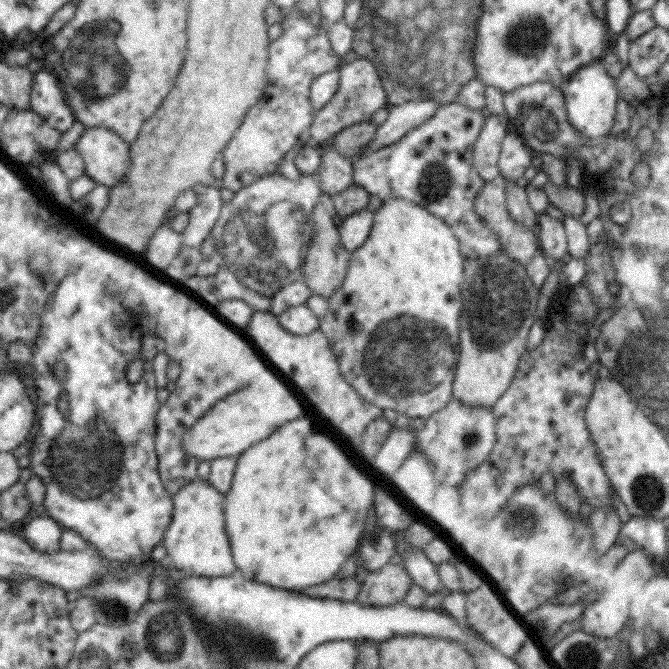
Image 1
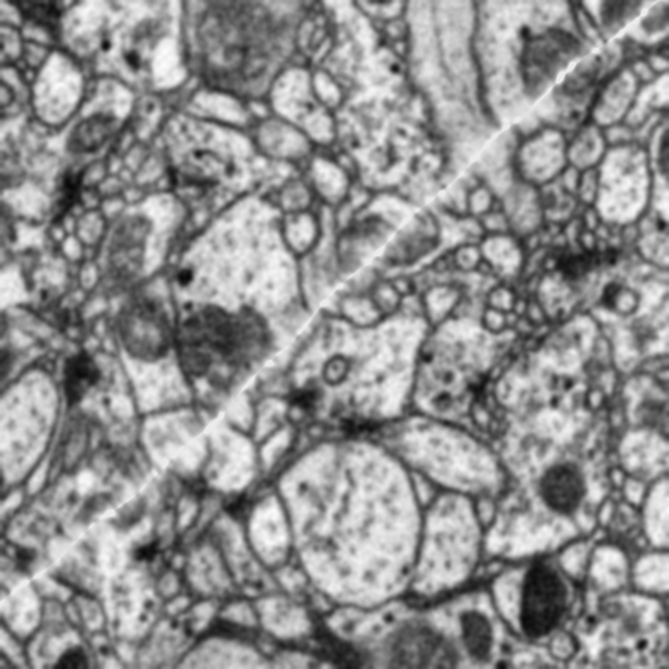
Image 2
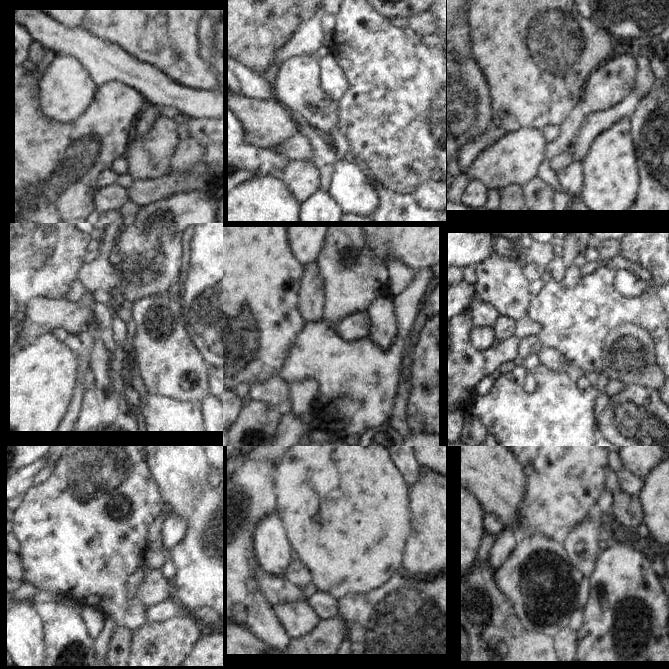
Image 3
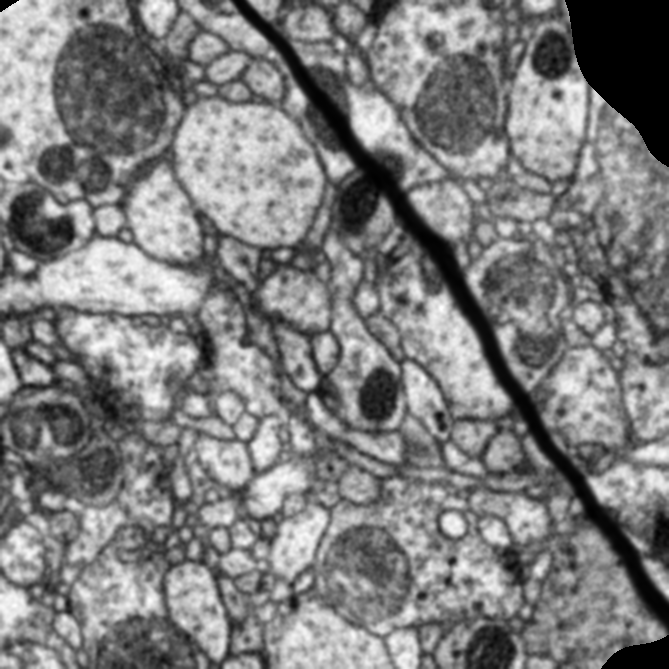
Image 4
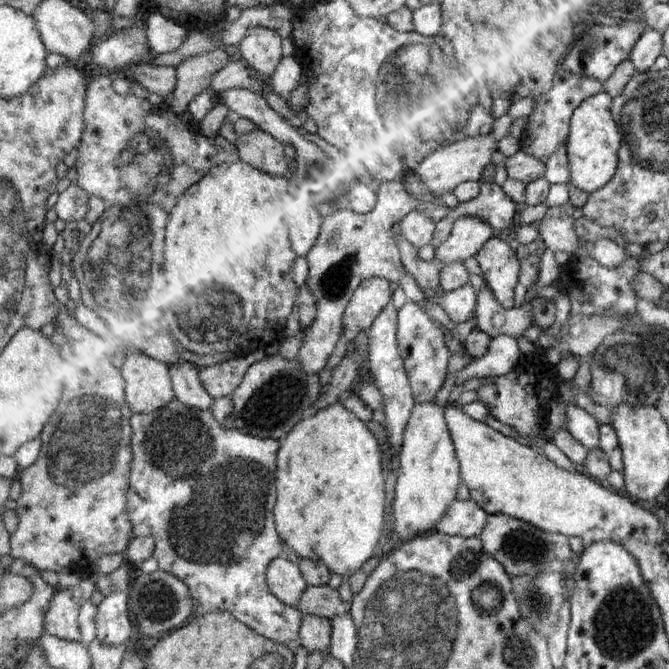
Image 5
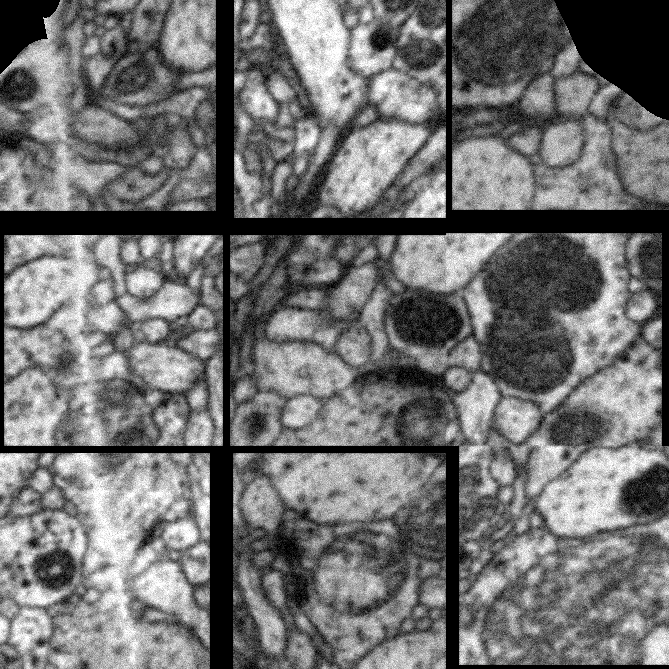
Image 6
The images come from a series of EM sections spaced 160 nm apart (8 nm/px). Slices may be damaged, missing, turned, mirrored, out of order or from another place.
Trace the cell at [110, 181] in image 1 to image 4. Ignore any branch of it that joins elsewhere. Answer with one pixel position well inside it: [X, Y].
[293, 544]

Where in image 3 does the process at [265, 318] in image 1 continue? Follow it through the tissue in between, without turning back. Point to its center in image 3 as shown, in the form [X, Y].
[357, 381]

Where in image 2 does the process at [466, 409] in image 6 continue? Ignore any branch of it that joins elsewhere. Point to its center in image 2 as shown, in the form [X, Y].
[234, 465]

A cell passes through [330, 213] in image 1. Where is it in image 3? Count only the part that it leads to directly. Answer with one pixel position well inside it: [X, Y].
[312, 294]

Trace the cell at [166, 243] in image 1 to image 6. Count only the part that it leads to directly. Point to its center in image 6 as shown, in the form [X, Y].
[191, 244]

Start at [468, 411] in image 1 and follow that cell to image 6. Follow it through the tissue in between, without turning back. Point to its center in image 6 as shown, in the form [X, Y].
[547, 308]

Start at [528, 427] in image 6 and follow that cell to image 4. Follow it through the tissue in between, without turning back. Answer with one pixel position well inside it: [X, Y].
[439, 210]

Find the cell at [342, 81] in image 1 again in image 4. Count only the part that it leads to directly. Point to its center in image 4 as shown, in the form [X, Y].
[528, 519]

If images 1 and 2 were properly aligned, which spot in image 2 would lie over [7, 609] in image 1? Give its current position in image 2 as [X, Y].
[637, 633]

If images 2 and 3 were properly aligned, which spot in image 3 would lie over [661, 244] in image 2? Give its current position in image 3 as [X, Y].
[655, 260]

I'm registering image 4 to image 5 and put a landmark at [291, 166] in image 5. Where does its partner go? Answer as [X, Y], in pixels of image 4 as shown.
[454, 443]

